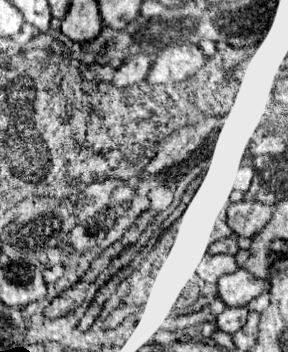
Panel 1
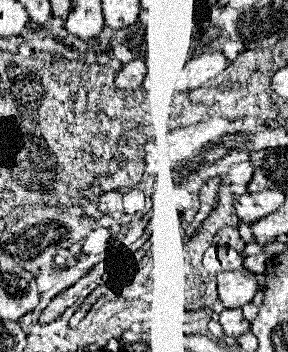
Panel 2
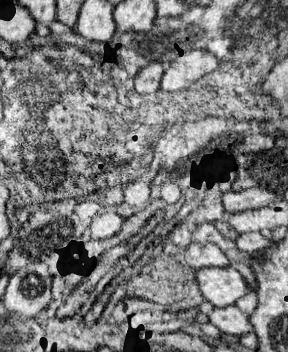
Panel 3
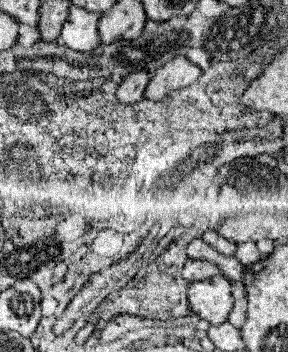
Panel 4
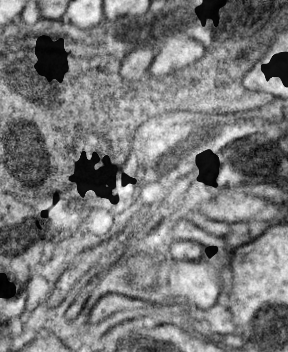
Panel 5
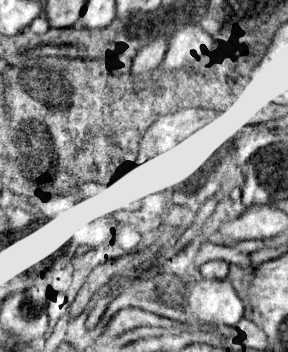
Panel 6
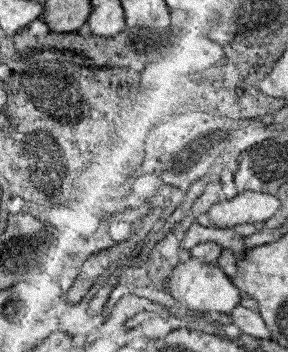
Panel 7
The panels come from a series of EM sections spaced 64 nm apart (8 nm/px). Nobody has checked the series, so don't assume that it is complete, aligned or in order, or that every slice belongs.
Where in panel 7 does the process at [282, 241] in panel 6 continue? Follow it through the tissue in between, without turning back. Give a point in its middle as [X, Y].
[287, 207]

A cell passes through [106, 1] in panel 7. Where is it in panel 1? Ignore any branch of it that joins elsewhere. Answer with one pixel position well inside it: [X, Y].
[82, 22]

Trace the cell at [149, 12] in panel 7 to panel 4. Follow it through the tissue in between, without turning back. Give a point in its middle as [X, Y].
[128, 20]

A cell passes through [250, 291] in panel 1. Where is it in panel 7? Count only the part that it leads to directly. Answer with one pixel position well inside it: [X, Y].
[202, 288]

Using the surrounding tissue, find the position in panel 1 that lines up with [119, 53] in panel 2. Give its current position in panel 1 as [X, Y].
[118, 47]

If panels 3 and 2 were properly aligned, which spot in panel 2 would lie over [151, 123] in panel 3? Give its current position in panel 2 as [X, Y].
[131, 121]

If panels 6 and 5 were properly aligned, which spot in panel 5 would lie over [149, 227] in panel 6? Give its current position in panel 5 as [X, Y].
[121, 209]

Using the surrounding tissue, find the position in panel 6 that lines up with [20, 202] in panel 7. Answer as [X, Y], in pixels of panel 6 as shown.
[9, 195]

